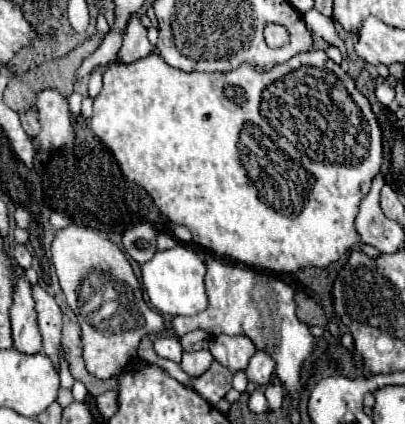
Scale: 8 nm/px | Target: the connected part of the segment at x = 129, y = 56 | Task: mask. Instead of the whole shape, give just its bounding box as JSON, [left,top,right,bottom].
[120,16,156,64]

